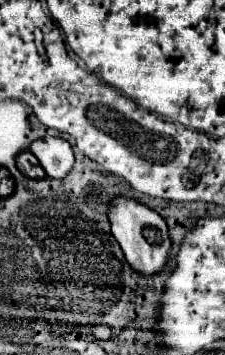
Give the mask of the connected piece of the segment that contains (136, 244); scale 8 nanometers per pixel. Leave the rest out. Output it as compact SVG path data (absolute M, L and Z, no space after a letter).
M117 198L109 208L109 220L111 220L111 232L115 240L119 242L129 266L137 274L141 274L143 278L151 278L165 268L171 250L171 238L165 220L155 210L149 210L147 206L135 200Z

